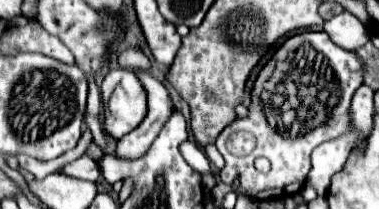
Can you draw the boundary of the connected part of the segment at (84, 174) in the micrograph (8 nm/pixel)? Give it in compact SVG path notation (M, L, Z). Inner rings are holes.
M87 155L79 157L77 161L73 163L67 163L61 173L65 175L73 175L73 177L79 177L79 179L89 179L89 181L97 181L99 179L99 167L95 161L91 161Z

